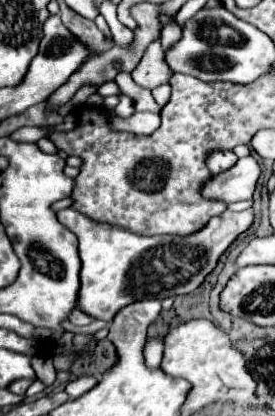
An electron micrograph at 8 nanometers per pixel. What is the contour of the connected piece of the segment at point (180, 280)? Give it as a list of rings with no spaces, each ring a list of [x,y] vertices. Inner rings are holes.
[[[75,209],[59,211],[57,219],[79,239],[81,287],[77,307],[93,319],[111,323],[115,313],[129,303],[141,299],[163,301],[165,297],[185,295],[197,289],[217,265],[219,255],[235,241],[239,233],[243,233],[253,223],[253,211],[223,211],[219,217],[213,217],[201,231],[187,237],[141,237],[117,227],[93,223]]]

